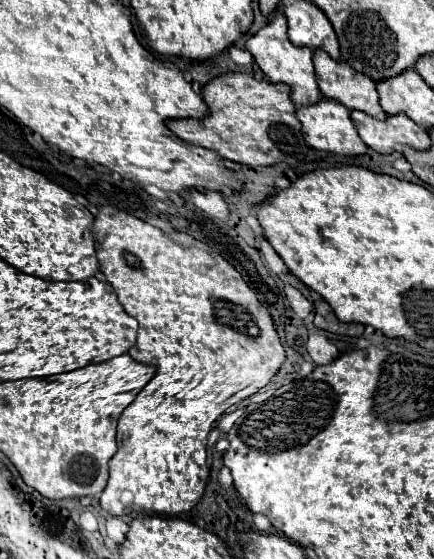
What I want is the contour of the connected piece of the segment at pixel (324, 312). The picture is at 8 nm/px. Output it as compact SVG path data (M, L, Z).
M324 299L314 301L314 311L316 311L314 325L320 327L320 329L326 329L326 331L332 331L332 333L338 333L338 335L362 335L362 331L364 331L364 325L360 325L360 323L346 323L344 325L334 315L332 307L328 307L328 303Z

